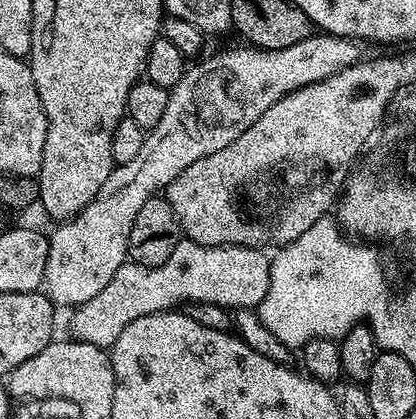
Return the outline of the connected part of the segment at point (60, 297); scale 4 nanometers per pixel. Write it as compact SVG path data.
M313 34L311 36L307 36L306 38L302 38L302 42L294 42L294 46L286 46L282 50L268 50L266 48L254 48L251 46L243 46L244 48L232 48L229 52L220 52L217 56L212 56L209 60L201 59L199 62L201 64L196 64L187 69L183 78L178 81L173 88L170 89L168 94L168 101L166 102L166 114L162 114L162 119L158 122L158 126L154 126L151 130L145 135L144 141L142 142L142 150L138 150L138 154L135 158L130 158L130 162L126 162L125 164L117 164L112 169L112 173L110 174L110 178L106 178L106 183L102 185L102 190L98 190L98 194L96 195L96 199L91 200L87 206L81 210L81 212L72 217L71 220L65 220L63 223L59 225L60 228L56 233L51 233L48 236L48 257L46 258L46 272L44 274L44 282L42 285L43 291L46 293L49 300L52 301L53 305L61 306L60 304L69 304L69 306L75 306L77 304L85 304L86 302L90 302L90 298L94 298L94 294L98 294L98 290L102 290L102 286L106 286L106 282L110 282L110 278L114 278L114 274L116 271L122 267L128 260L128 239L130 238L130 226L134 226L134 218L138 218L138 210L142 210L142 205L148 201L151 196L157 195L161 190L167 189L168 184L170 182L174 182L174 178L178 178L178 174L182 174L182 170L186 170L186 166L190 166L194 162L198 162L198 158L206 158L206 154L218 154L218 150L222 150L222 146L230 146L230 142L234 142L234 138L238 138L238 134L242 134L246 130L250 130L250 126L254 126L254 122L258 122L258 118L262 118L262 114L266 114L266 110L270 110L270 106L274 106L274 102L278 102L283 98L287 92L293 92L294 90L298 90L302 86L310 86L314 82L322 82L326 78L330 78L334 74L338 74L342 70L346 70L346 66L350 66L351 64L357 64L362 59L362 53L360 53L360 48L362 48L361 41L359 40L351 40L350 38L346 38L345 36L329 36L327 34Z

